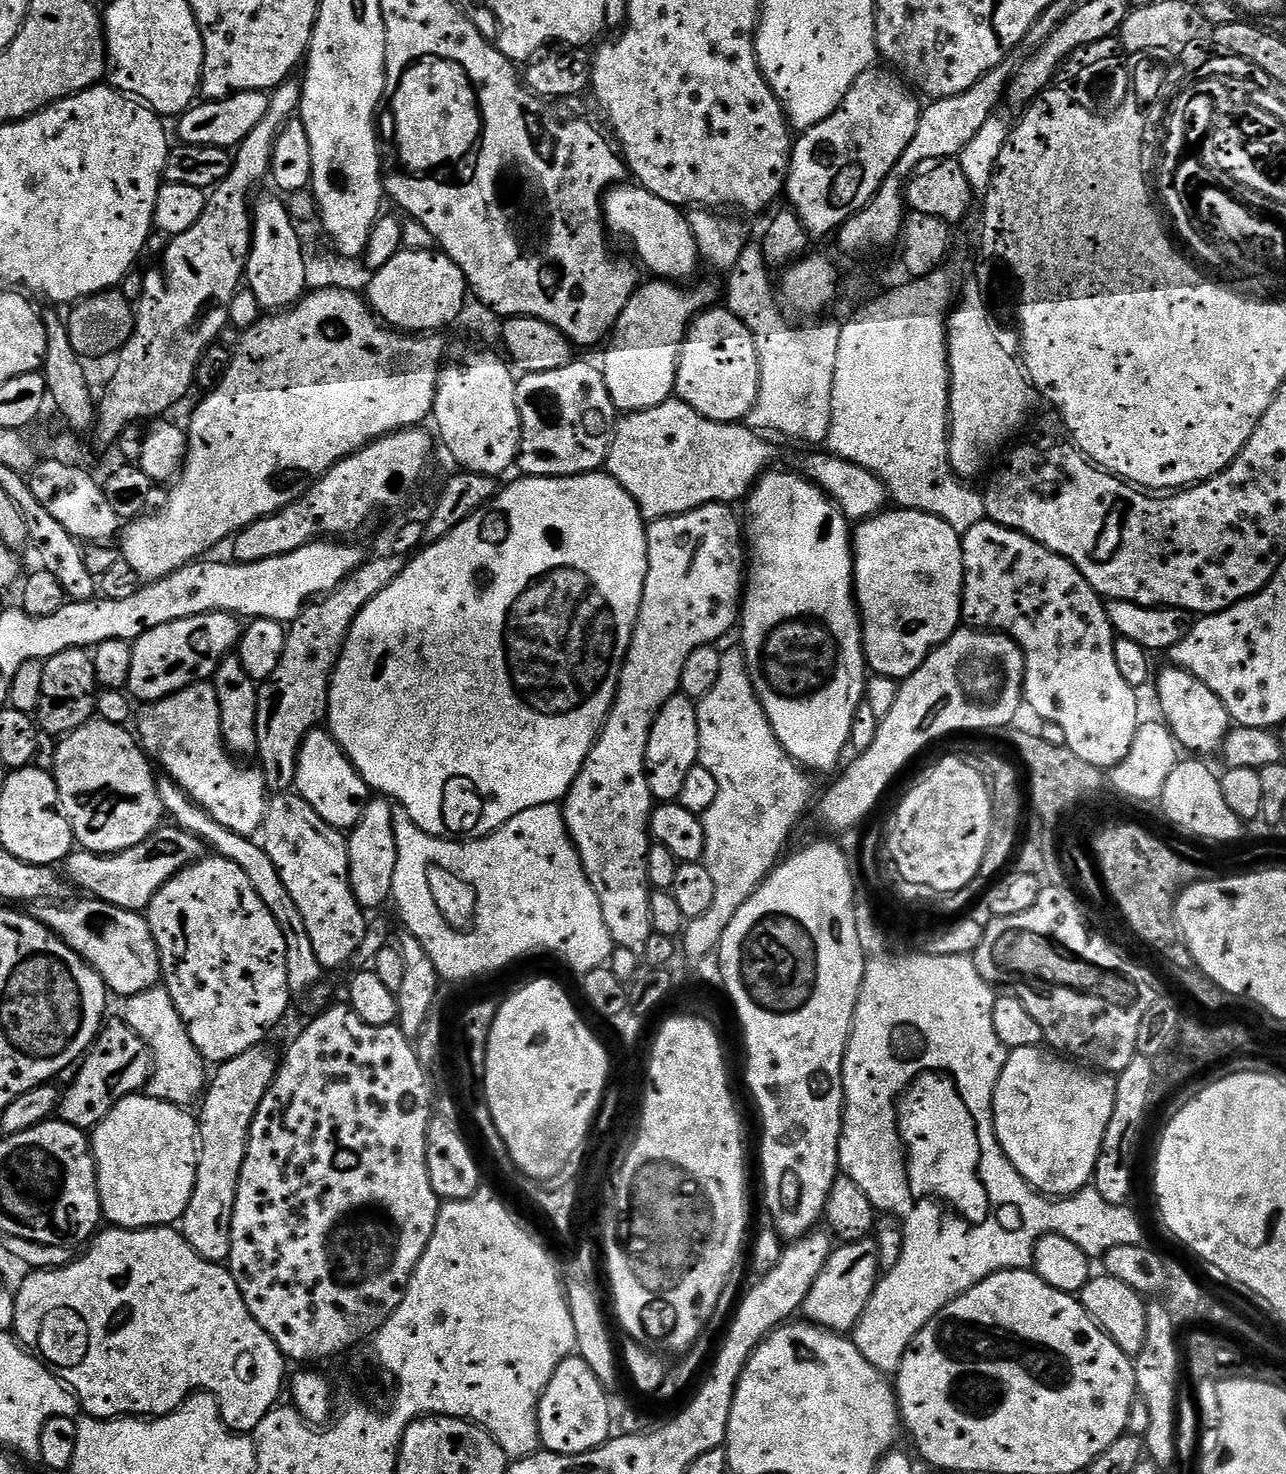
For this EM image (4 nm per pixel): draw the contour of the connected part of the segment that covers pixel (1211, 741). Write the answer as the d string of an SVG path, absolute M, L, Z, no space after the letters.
M1167 666L1168 668L1159 669L1155 677L1156 696L1160 699L1160 712L1164 724L1172 731L1172 736L1181 749L1189 748L1189 753L1204 754L1200 752L1219 753L1224 746L1224 740L1230 731L1230 717L1226 706L1194 674L1190 674L1184 668Z

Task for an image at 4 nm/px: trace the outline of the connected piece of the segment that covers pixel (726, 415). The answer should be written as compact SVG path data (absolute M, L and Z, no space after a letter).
M727 307L701 311L688 326L684 345L680 347L680 365L676 371L675 395L684 400L698 414L719 424L734 424L743 421L748 411L756 405L760 389L760 363L752 332Z

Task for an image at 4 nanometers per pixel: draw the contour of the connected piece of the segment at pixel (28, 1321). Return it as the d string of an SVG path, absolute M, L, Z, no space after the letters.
M108 1226L103 1229L87 1245L86 1251L88 1253L85 1256L78 1255L71 1261L71 1263L65 1265L64 1268L46 1268L43 1270L32 1270L29 1276L26 1278L22 1285L22 1288L14 1293L16 1298L16 1322L14 1325L14 1336L16 1340L23 1345L25 1349L31 1350L40 1360L44 1362L55 1373L57 1379L61 1380L76 1393L77 1398L80 1400L80 1407L87 1415L97 1416L99 1420L115 1420L117 1418L155 1418L157 1416L169 1416L173 1410L178 1406L182 1406L182 1402L188 1399L193 1392L211 1392L219 1402L222 1415L224 1417L224 1425L227 1428L231 1428L233 1432L239 1432L241 1434L255 1433L258 1422L262 1422L262 1418L266 1418L266 1414L271 1412L273 1408L277 1407L278 1401L276 1400L280 1396L280 1391L285 1391L286 1388L286 1376L284 1380L284 1364L286 1365L286 1357L280 1348L274 1342L274 1338L270 1338L270 1334L266 1334L266 1330L262 1330L262 1326L258 1326L258 1322L250 1314L250 1310L246 1306L246 1302L242 1298L242 1294L238 1290L238 1282L234 1282L232 1273L228 1271L227 1267L223 1263L215 1260L207 1260L202 1258L197 1252L192 1249L190 1242L186 1242L183 1232L177 1230L172 1226L165 1226L162 1228L117 1228L115 1226Z

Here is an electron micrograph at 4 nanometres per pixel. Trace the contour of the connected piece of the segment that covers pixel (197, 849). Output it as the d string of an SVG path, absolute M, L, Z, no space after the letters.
M161 826L150 838L130 846L130 850L116 852L113 856L103 856L97 852L74 850L63 861L62 872L73 885L81 888L81 893L118 906L122 910L143 913L149 902L182 870L197 864L206 855L206 845L194 834L175 826Z

